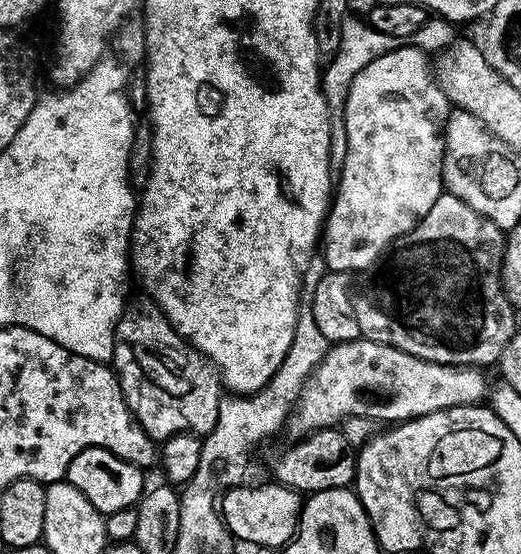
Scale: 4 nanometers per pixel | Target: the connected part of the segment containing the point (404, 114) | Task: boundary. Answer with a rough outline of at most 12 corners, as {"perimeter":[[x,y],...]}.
{"perimeter":[[400,45],[346,97],[323,228],[368,267],[443,194],[451,104]]}

